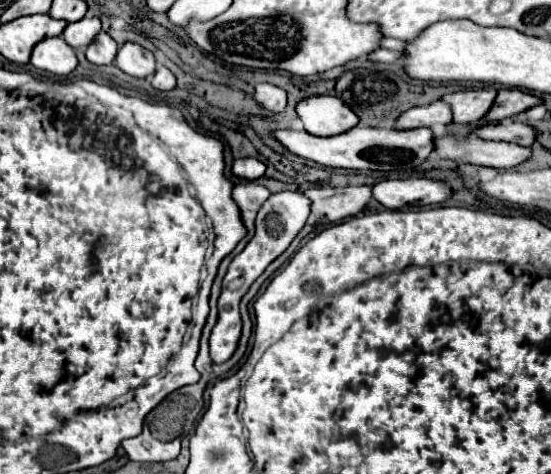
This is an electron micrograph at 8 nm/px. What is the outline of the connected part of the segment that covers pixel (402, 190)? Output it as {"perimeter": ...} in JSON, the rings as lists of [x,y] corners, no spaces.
{"perimeter":[[[405,179],[405,181],[381,181],[373,185],[373,199],[387,209],[425,207],[437,205],[449,199],[449,187],[431,179]]]}

